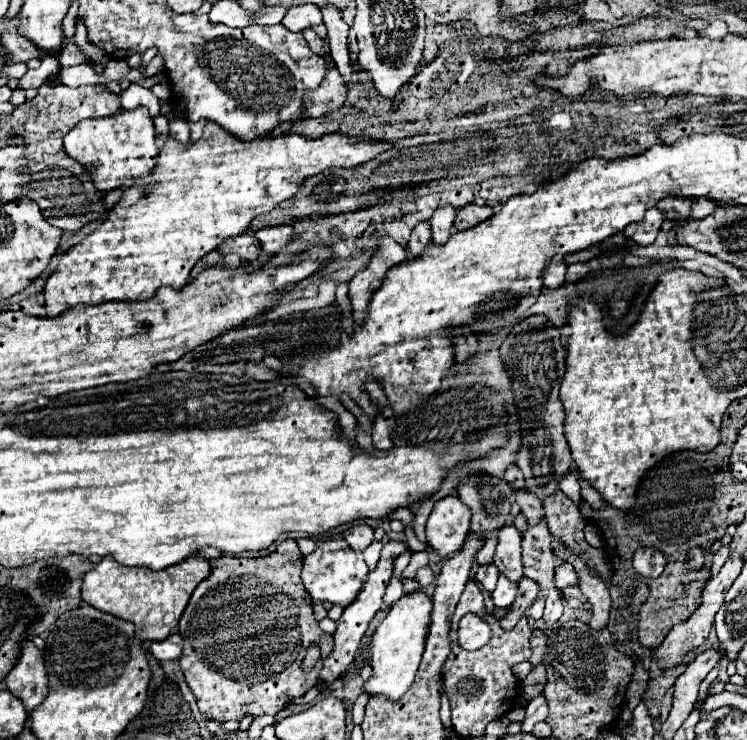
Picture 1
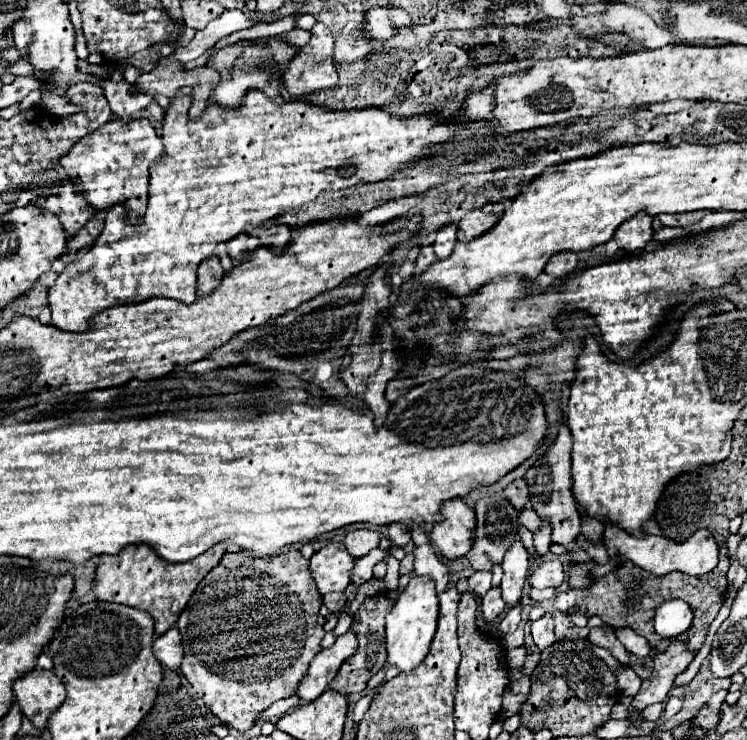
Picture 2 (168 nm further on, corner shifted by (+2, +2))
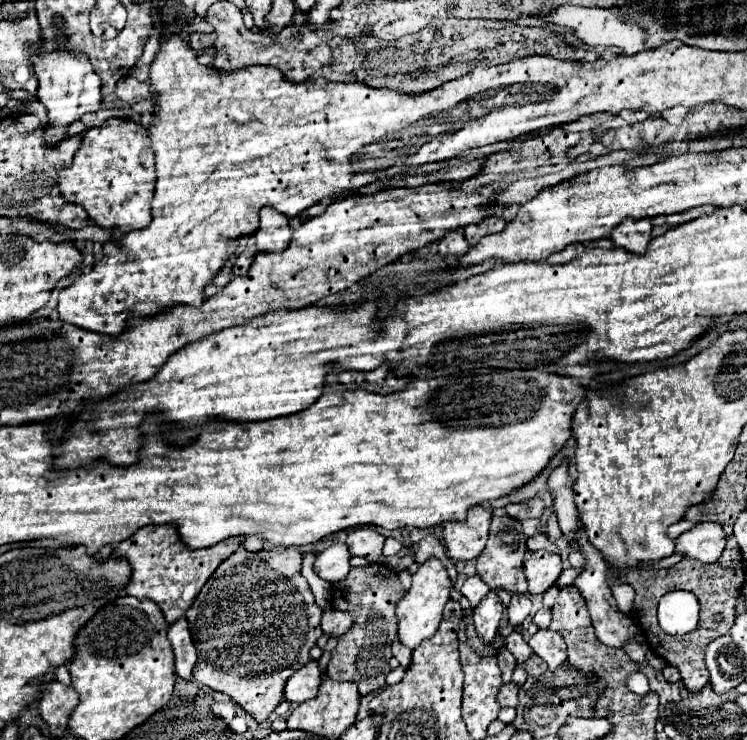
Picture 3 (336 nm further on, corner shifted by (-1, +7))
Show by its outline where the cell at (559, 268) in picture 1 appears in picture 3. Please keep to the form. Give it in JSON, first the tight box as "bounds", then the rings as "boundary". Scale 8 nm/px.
{"bounds":[548,243,584,265],"boundary":[[[574,243],[574,245],[568,245],[566,249],[562,249],[560,253],[554,253],[554,255],[550,255],[548,257],[548,263],[550,265],[556,265],[556,263],[568,263],[568,261],[572,261],[578,253],[582,253],[584,251],[584,245],[580,245],[580,243]]]}

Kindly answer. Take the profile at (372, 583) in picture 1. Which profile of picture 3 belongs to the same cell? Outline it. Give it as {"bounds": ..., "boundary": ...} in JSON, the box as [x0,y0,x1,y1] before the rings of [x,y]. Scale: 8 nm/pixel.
{"bounds":[284,659,322,705],"boundary":[[[310,659],[284,685],[284,699],[288,703],[294,703],[294,705],[304,703],[304,701],[316,697],[320,681],[322,681],[322,671],[318,669],[318,661]]]}

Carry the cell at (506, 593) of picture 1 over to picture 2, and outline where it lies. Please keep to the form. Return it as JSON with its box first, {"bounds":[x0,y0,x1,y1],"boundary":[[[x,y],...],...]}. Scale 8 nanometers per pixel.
{"bounds":[481,586,505,620],"boundary":[[[501,586],[491,588],[483,600],[481,600],[481,614],[485,620],[493,620],[495,616],[499,616],[505,610],[505,600],[501,598]]]}

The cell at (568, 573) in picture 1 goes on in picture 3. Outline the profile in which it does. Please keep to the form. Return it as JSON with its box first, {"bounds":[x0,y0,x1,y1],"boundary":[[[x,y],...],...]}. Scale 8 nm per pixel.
{"bounds":[524,551,562,595],"boundary":[[[534,551],[526,557],[524,571],[528,579],[528,593],[538,595],[556,583],[562,571],[562,559],[556,553]]]}

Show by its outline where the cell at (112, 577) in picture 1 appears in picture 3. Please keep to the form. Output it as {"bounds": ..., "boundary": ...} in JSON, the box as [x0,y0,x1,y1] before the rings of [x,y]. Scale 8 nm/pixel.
{"bounds":[114,527,244,623],"boundary":[[[142,527],[136,535],[128,537],[118,545],[114,555],[126,557],[132,565],[132,579],[126,587],[126,593],[136,599],[152,599],[164,611],[168,623],[176,623],[184,617],[186,609],[194,603],[202,585],[208,577],[218,569],[218,565],[228,559],[244,541],[244,537],[224,539],[206,549],[192,549],[180,543],[180,535],[176,535],[176,527]]]}

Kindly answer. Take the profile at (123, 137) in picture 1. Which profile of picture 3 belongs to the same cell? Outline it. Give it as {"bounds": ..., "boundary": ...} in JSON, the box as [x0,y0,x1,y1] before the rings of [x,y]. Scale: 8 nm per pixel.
{"bounds":[58,119,156,233],"boundary":[[[108,119],[104,125],[88,129],[74,155],[74,163],[58,175],[64,201],[84,207],[96,225],[118,229],[120,233],[148,227],[152,221],[150,201],[154,197],[154,183],[156,169],[148,131],[140,123],[126,119]]]}

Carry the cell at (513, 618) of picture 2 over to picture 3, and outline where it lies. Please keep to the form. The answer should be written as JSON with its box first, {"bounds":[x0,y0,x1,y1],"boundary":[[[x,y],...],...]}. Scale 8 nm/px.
{"bounds":[506,631,532,663],"boundary":[[[514,631],[512,635],[506,637],[506,649],[514,655],[516,663],[526,663],[532,657],[532,649],[528,647],[528,643],[522,639],[520,631]]]}

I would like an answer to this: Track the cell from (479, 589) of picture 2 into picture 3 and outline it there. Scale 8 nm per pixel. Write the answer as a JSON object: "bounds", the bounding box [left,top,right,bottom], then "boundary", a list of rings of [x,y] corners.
{"bounds":[462,575,490,609],"boundary":[[[474,575],[474,577],[468,577],[466,581],[464,581],[464,585],[462,585],[462,595],[470,601],[470,605],[472,605],[472,609],[486,597],[486,593],[488,593],[490,589],[482,583],[482,579],[478,577],[478,575]]]}

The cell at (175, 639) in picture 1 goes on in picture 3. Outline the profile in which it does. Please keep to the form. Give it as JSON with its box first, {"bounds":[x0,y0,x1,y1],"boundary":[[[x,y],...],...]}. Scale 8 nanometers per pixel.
{"bounds":[168,617,196,681],"boundary":[[[182,617],[182,619],[178,619],[176,623],[170,625],[168,639],[170,639],[174,655],[176,655],[176,673],[182,679],[190,681],[192,669],[194,669],[194,663],[196,663],[196,647],[194,647],[186,617]]]}

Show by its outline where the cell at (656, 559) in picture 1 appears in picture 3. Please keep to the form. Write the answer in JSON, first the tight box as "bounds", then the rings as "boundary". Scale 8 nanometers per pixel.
{"bounds":[676,523,726,563],"boundary":[[[698,523],[676,539],[676,551],[702,563],[716,561],[714,555],[726,547],[726,533],[720,523]]]}

